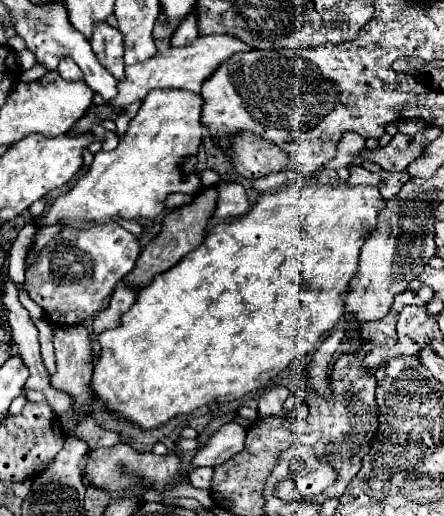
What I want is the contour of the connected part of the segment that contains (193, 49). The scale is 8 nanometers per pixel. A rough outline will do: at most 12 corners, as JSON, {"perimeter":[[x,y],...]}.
{"perimeter":[[228,34],[198,36],[126,66],[118,96],[138,102],[154,88],[200,92],[248,46]]}

